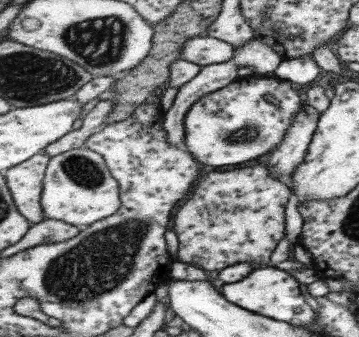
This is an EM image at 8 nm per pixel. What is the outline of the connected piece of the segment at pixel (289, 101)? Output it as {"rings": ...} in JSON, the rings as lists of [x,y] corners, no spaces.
{"rings":[[[250,75],[205,95],[189,109],[183,145],[205,165],[245,165],[279,148],[301,109],[303,99],[290,81]]]}

